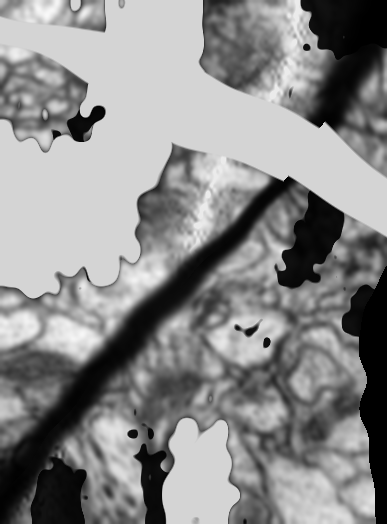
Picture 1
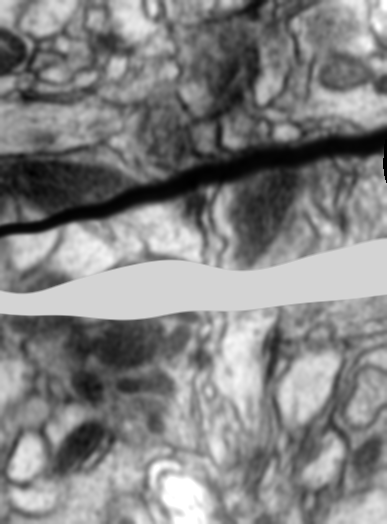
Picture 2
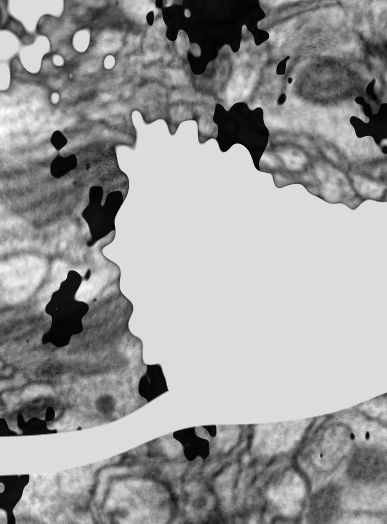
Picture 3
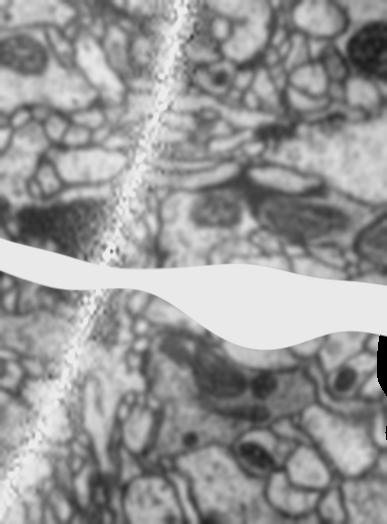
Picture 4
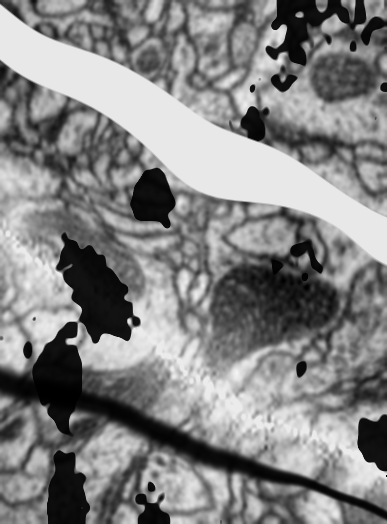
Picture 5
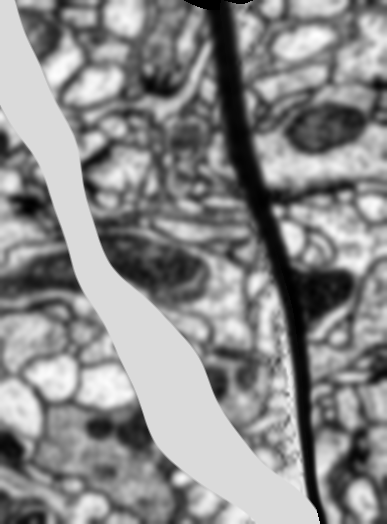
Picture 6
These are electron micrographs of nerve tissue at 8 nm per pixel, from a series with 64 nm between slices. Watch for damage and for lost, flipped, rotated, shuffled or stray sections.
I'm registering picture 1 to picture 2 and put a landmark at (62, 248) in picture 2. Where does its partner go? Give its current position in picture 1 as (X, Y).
(49, 335)

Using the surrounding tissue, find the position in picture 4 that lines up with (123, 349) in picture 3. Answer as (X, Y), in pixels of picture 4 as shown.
(192, 388)

